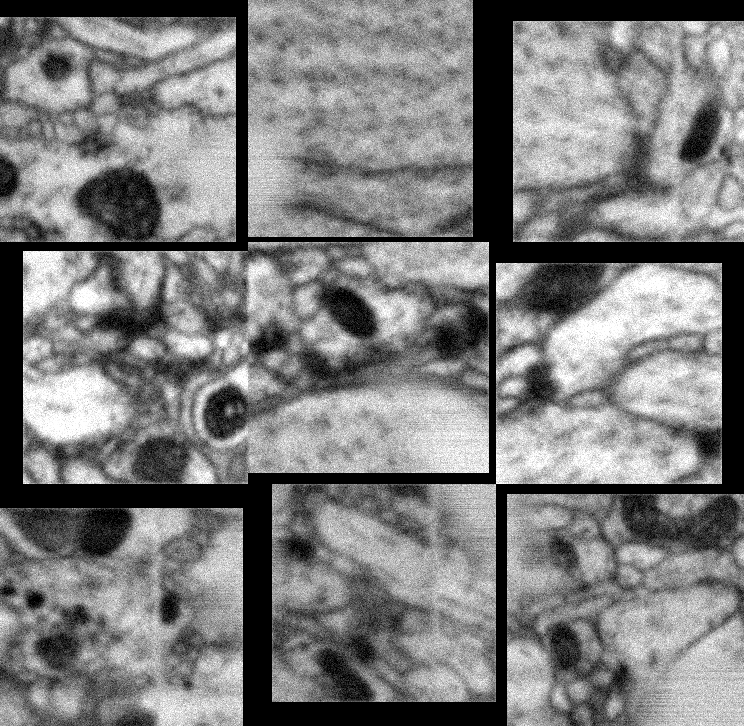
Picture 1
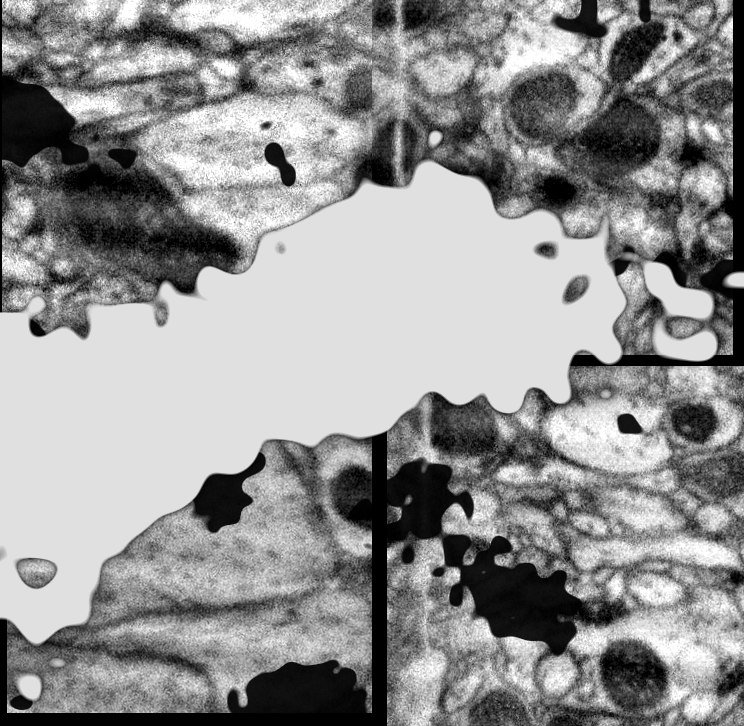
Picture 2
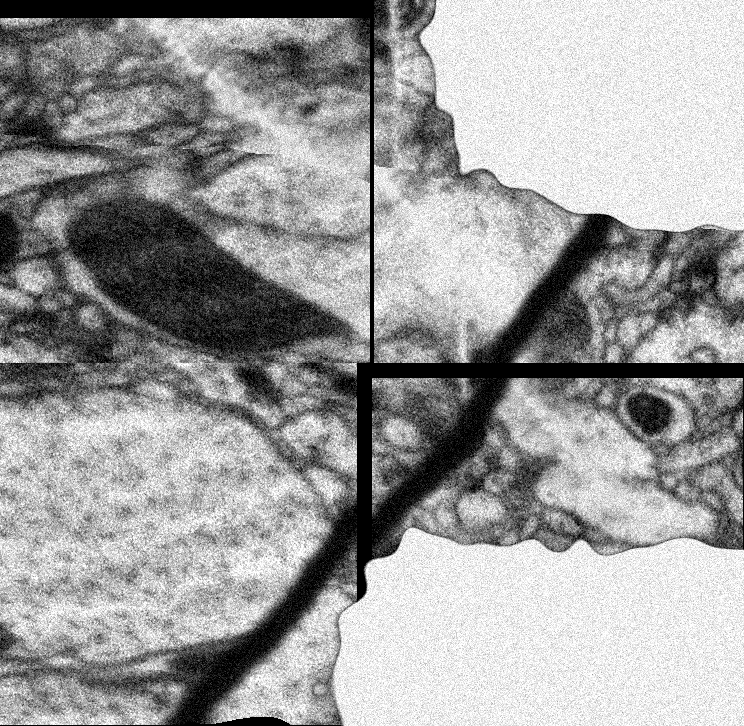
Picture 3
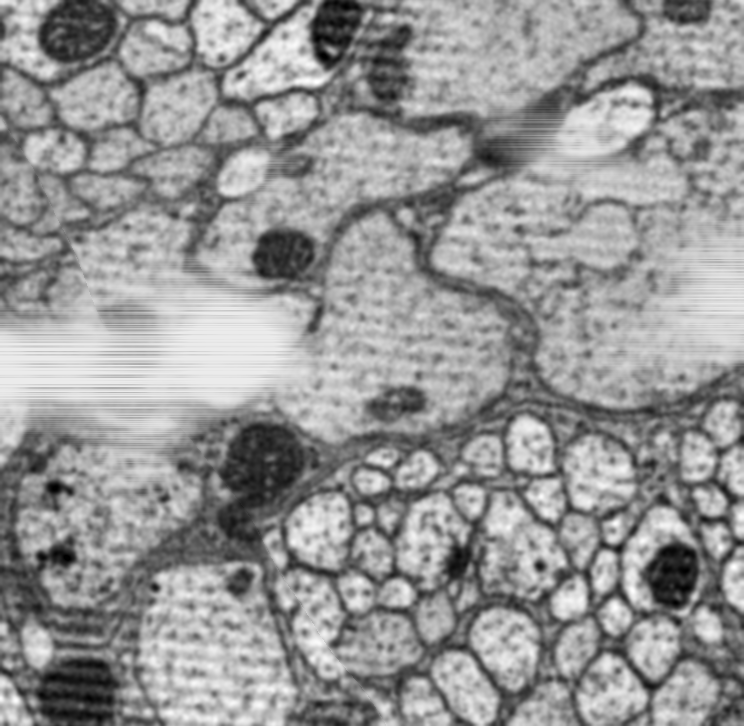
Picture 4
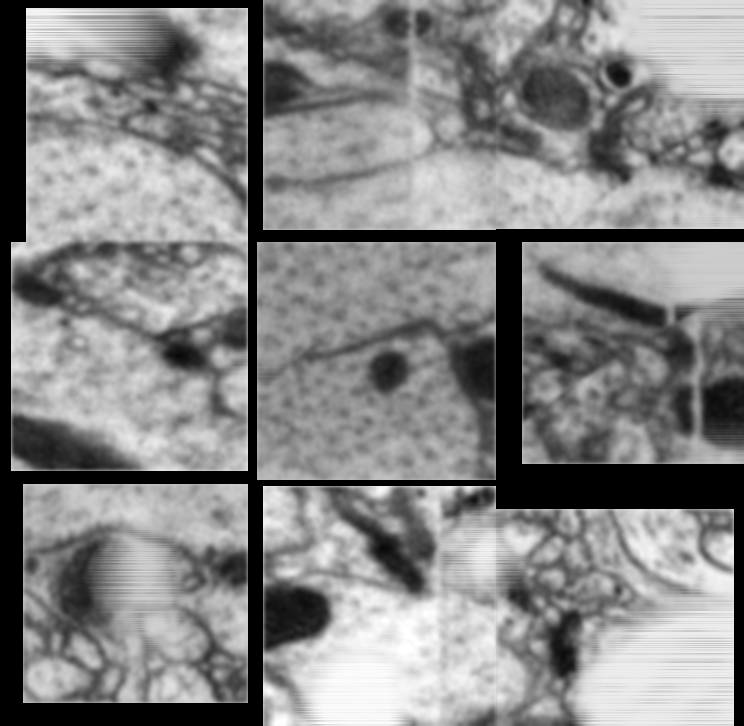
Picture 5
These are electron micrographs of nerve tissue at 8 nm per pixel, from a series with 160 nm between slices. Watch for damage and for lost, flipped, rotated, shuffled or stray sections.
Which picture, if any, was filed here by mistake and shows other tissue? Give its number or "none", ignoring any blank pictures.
4

